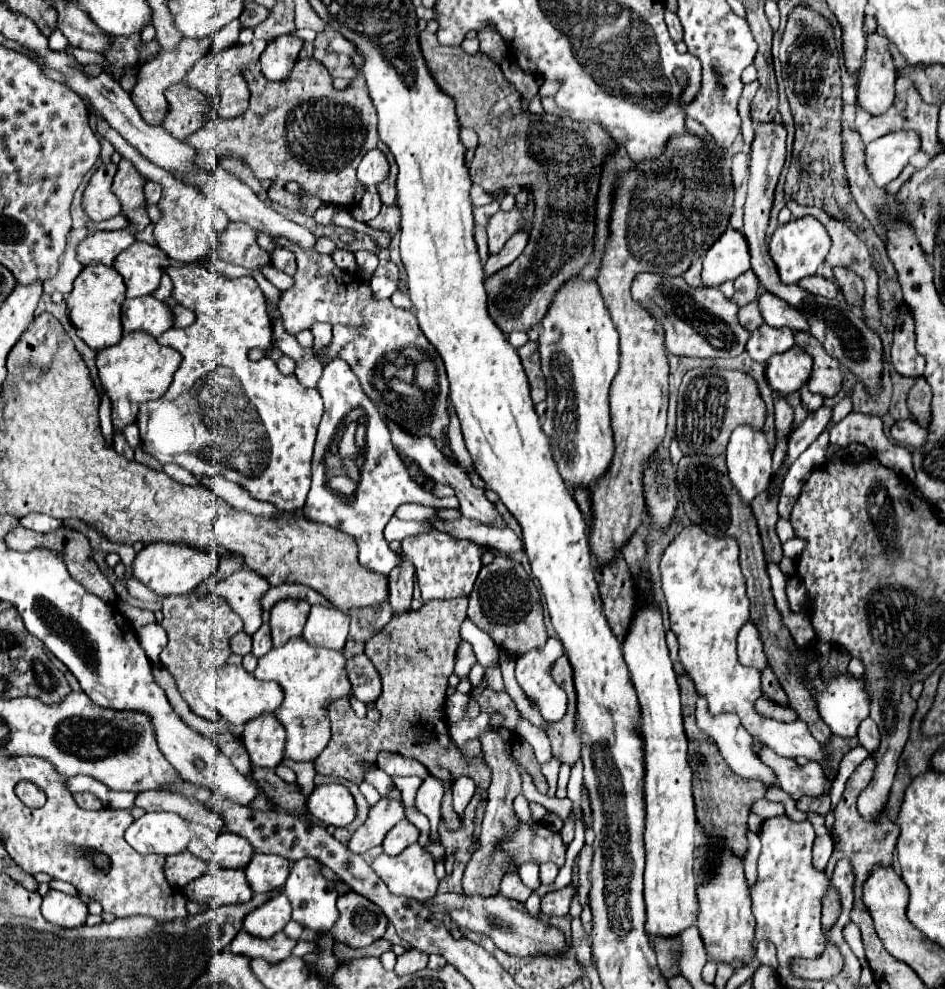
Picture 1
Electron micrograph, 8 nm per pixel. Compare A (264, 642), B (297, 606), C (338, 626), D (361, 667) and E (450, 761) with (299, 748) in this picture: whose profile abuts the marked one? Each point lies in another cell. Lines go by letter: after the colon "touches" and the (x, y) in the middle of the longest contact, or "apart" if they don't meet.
A: touches (264, 653)
B: touches (286, 641)
C: touches (319, 646)
D: touches (347, 674)
E: touches (329, 725)

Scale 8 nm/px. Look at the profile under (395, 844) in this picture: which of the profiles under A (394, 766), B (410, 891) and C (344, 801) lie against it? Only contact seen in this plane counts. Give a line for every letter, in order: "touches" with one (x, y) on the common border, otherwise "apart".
A: apart
B: touches (399, 852)
C: apart

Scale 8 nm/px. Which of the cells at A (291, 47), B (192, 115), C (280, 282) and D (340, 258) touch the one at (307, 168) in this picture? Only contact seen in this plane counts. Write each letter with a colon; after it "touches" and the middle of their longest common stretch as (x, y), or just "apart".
A: touches (276, 81)
B: touches (195, 130)
C: apart
D: apart

